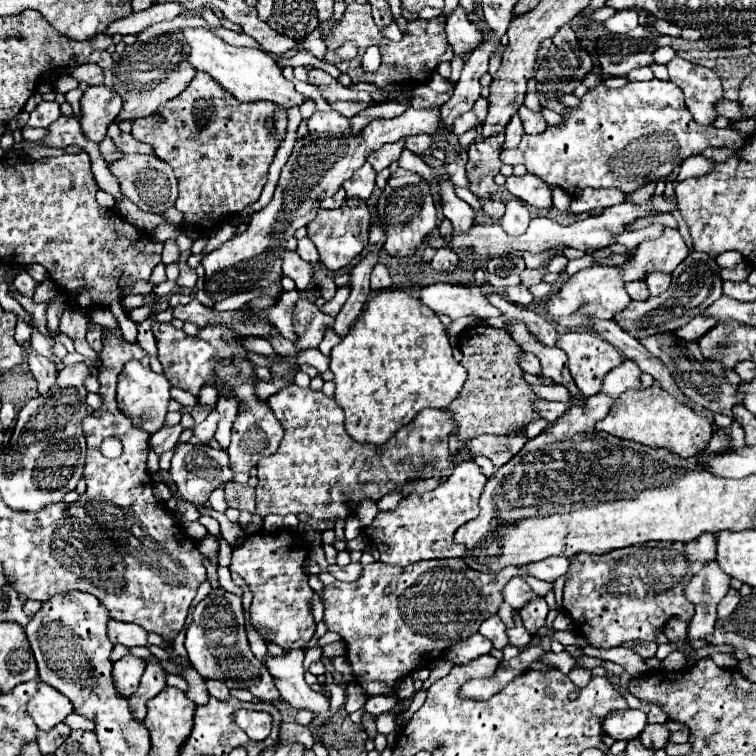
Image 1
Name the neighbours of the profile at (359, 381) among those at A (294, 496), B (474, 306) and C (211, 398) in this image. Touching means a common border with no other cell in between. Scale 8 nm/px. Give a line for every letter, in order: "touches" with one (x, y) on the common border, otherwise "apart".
A: touches (390, 436)
B: touches (428, 306)
C: apart

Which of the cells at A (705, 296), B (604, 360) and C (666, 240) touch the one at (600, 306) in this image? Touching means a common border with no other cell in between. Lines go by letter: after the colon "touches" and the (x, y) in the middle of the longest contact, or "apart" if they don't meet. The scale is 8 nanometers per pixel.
A: touches (623, 309)
B: touches (575, 328)
C: touches (623, 274)

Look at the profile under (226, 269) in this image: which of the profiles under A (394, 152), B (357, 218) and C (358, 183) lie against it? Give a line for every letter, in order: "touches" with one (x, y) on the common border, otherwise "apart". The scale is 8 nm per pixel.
A: touches (381, 146)
B: touches (314, 218)
C: touches (353, 173)

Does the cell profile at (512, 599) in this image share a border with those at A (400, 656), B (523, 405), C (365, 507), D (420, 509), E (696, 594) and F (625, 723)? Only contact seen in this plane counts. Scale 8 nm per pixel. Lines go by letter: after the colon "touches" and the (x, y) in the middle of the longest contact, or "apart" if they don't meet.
A: touches (505, 584)
B: apart
C: apart
D: apart
E: apart
F: apart

